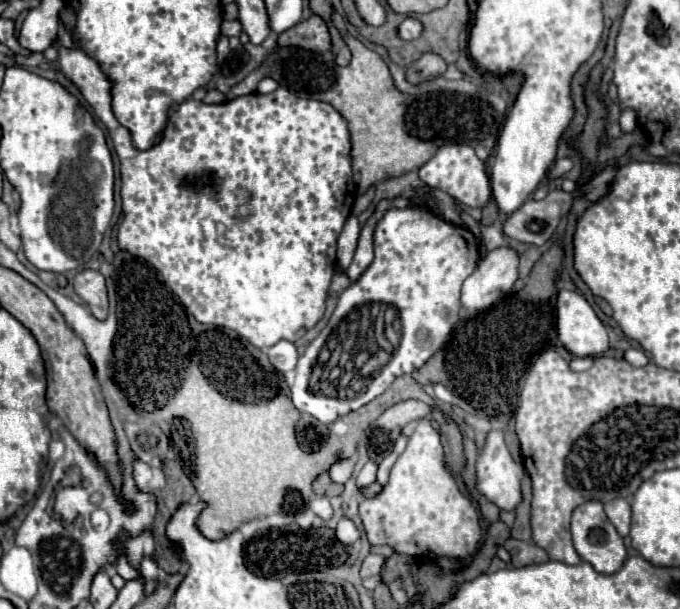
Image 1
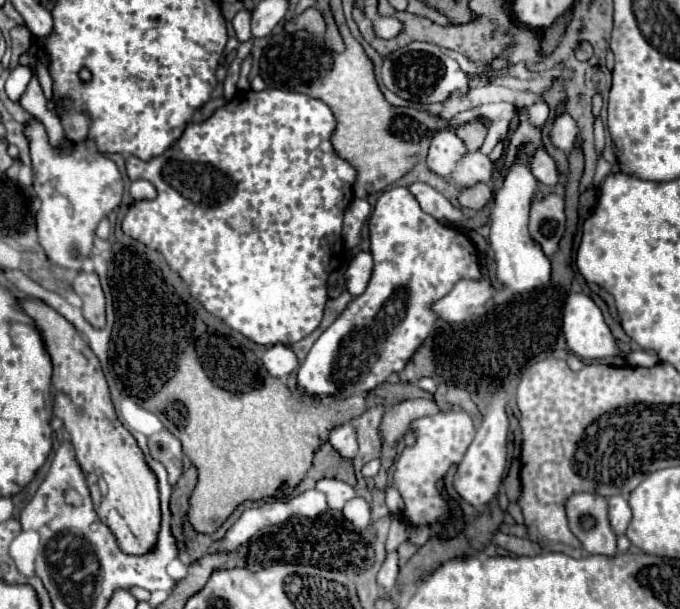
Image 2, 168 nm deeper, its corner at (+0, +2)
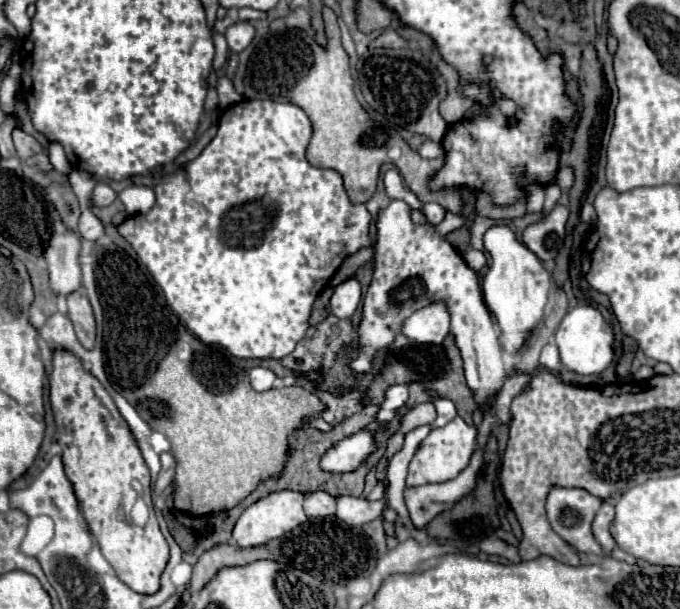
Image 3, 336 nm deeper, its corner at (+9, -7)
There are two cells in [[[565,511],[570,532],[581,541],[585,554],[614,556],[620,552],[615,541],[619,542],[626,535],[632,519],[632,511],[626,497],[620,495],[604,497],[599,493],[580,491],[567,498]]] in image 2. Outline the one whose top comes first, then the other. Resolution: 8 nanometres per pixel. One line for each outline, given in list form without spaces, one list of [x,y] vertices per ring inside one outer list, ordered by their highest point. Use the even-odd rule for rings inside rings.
[[[580,491],[565,501],[565,511],[570,532],[581,541],[585,554],[614,556],[620,552],[608,518],[607,497]]]
[[[615,495],[607,497],[608,518],[613,532],[619,539],[626,535],[627,527],[632,519],[632,511],[628,499],[624,496]]]

